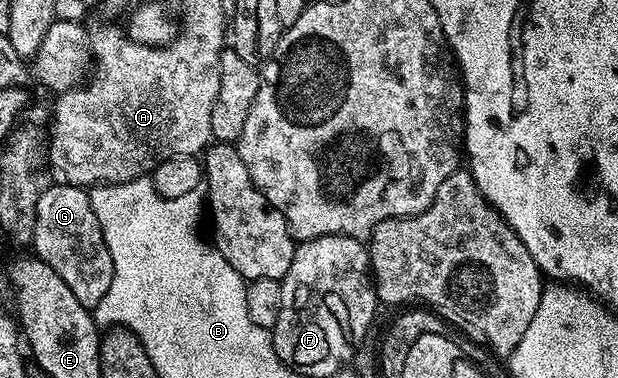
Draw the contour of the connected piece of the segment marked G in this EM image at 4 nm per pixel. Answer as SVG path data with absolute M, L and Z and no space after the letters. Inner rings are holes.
M49 184L42 199L38 199L38 219L34 223L32 240L34 253L41 261L54 267L54 271L58 271L58 279L74 291L74 299L92 311L110 287L114 263L110 259L98 215L94 215L94 207L88 198L89 190L79 185L59 184Z

